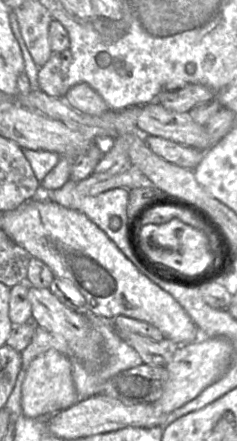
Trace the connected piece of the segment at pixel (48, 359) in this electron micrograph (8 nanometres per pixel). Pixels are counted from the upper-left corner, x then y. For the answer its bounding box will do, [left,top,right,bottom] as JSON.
[22,349,78,418]

